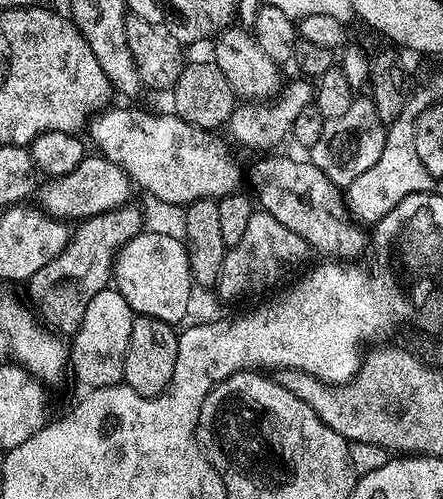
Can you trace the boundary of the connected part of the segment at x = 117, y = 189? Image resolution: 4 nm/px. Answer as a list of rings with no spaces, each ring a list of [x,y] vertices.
[[[88,155],[70,173],[55,176],[47,181],[50,182],[47,185],[45,182],[40,189],[40,197],[42,193],[41,208],[53,213],[55,217],[63,219],[95,217],[104,211],[119,209],[121,205],[125,205],[131,200],[131,177],[116,163],[112,163],[101,155]]]

